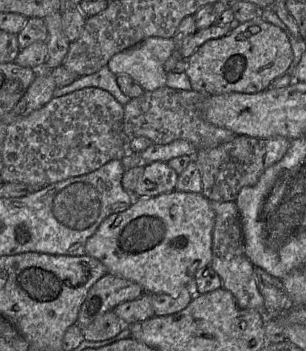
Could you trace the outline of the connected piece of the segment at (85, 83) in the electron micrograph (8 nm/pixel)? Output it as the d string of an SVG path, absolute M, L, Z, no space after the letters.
M108 65L101 68L98 72L84 75L77 78L69 85L57 87L53 93L54 98L66 95L87 87L95 87L109 92L124 108L129 102L129 98L122 93L114 75Z

